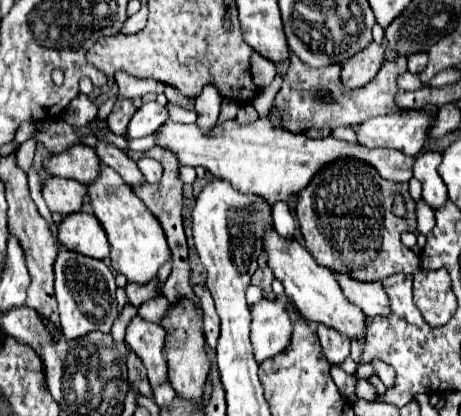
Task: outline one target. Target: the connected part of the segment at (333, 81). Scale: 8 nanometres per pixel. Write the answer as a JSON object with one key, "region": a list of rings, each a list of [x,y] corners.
{"region":[[[292,55],[290,69],[284,75],[282,87],[274,99],[274,107],[282,111],[284,127],[292,133],[302,133],[304,129],[310,129],[310,127],[330,127],[330,129],[336,129],[340,125],[356,127],[370,117],[408,111],[406,107],[400,107],[396,103],[396,93],[398,93],[396,79],[406,71],[408,71],[406,59],[394,57],[382,65],[380,73],[370,83],[358,89],[346,89],[346,85],[340,79],[340,73],[342,73],[340,63],[312,69],[312,67],[306,67],[296,55]]]}

